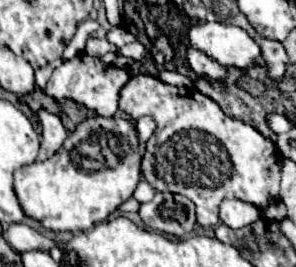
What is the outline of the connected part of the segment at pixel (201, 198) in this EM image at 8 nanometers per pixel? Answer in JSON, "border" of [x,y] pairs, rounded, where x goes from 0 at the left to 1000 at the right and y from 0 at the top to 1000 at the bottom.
{"border":[[[473,273],[473,281],[453,281],[412,326],[399,408],[419,416],[439,453],[466,453],[480,431],[507,431],[520,446],[527,483],[493,536],[493,573],[480,581],[480,655],[527,715],[568,708],[574,723],[628,730],[662,768],[662,828],[689,858],[709,858],[743,835],[736,768],[764,738],[831,753],[865,775],[905,775],[912,760],[939,753],[946,588],[939,588],[932,543],[892,506],[878,506],[851,468],[770,438],[736,401],[736,386],[723,386],[709,363],[682,356],[676,341],[588,326],[588,318],[547,311],[541,296],[514,281]]]}

